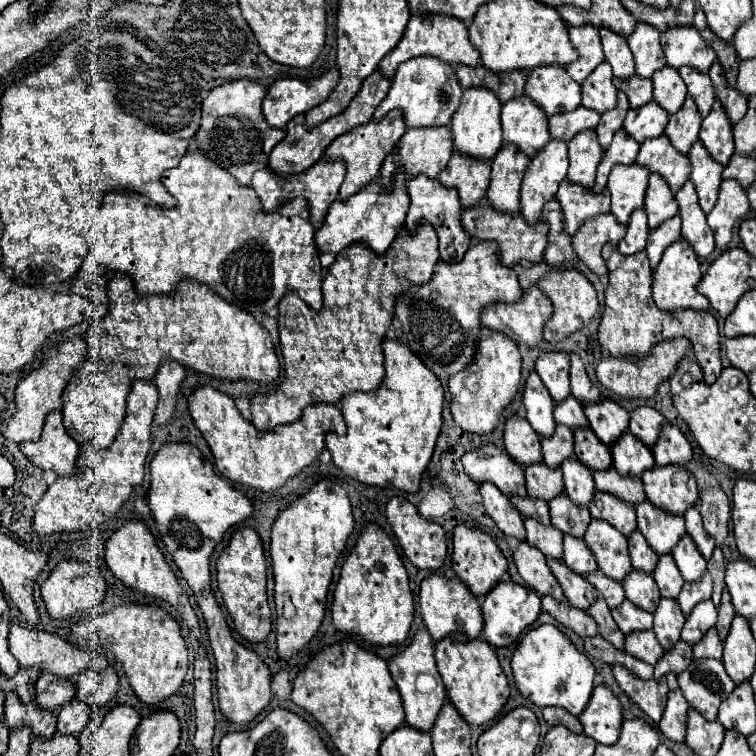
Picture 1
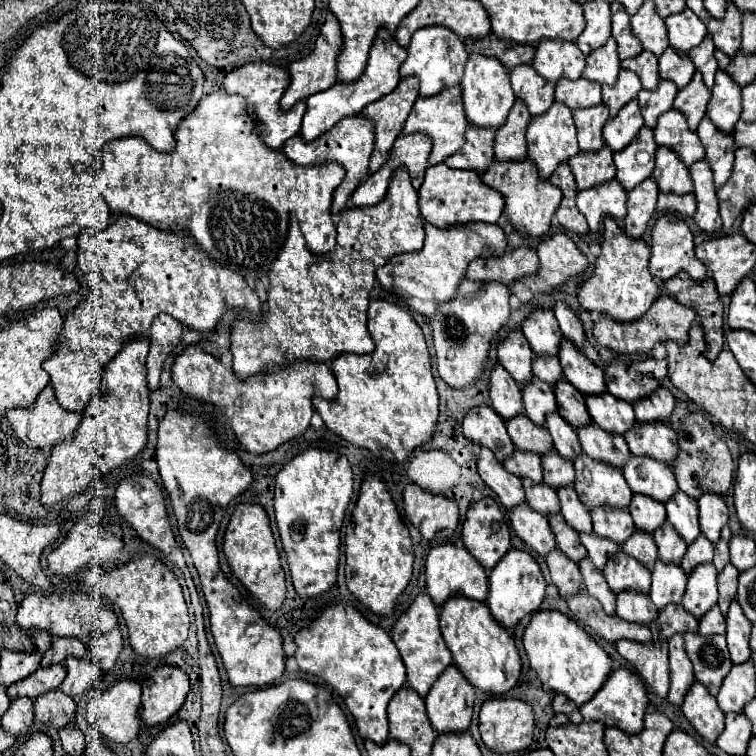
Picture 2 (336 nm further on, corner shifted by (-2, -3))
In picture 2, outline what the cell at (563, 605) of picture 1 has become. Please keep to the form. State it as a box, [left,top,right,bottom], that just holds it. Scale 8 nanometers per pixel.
[546,549,582,597]

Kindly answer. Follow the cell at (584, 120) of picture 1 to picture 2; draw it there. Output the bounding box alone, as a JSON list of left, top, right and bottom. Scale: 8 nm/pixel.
[556,77,602,111]

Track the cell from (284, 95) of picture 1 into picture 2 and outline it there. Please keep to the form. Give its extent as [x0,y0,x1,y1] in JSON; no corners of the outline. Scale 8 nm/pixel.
[280,13,342,111]

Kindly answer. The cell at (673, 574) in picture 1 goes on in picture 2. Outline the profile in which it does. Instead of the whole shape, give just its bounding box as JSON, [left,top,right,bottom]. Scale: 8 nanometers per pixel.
[654,523,686,563]

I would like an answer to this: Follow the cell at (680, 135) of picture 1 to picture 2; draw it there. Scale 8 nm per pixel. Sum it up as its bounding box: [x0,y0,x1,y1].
[674,71,710,131]

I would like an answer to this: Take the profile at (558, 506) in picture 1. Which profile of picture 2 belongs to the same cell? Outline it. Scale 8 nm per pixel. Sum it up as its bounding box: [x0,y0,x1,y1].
[542,449,574,489]

